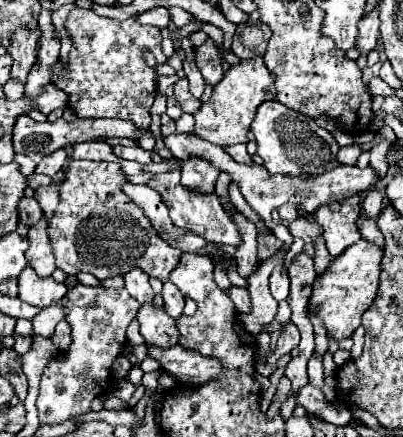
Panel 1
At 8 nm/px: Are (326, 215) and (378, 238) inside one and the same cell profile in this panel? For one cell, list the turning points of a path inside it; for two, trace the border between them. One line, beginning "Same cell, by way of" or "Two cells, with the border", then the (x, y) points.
Two cells, with the border (362, 239), (360, 231), (358, 231), (357, 222), (360, 220), (360, 217), (364, 214)

